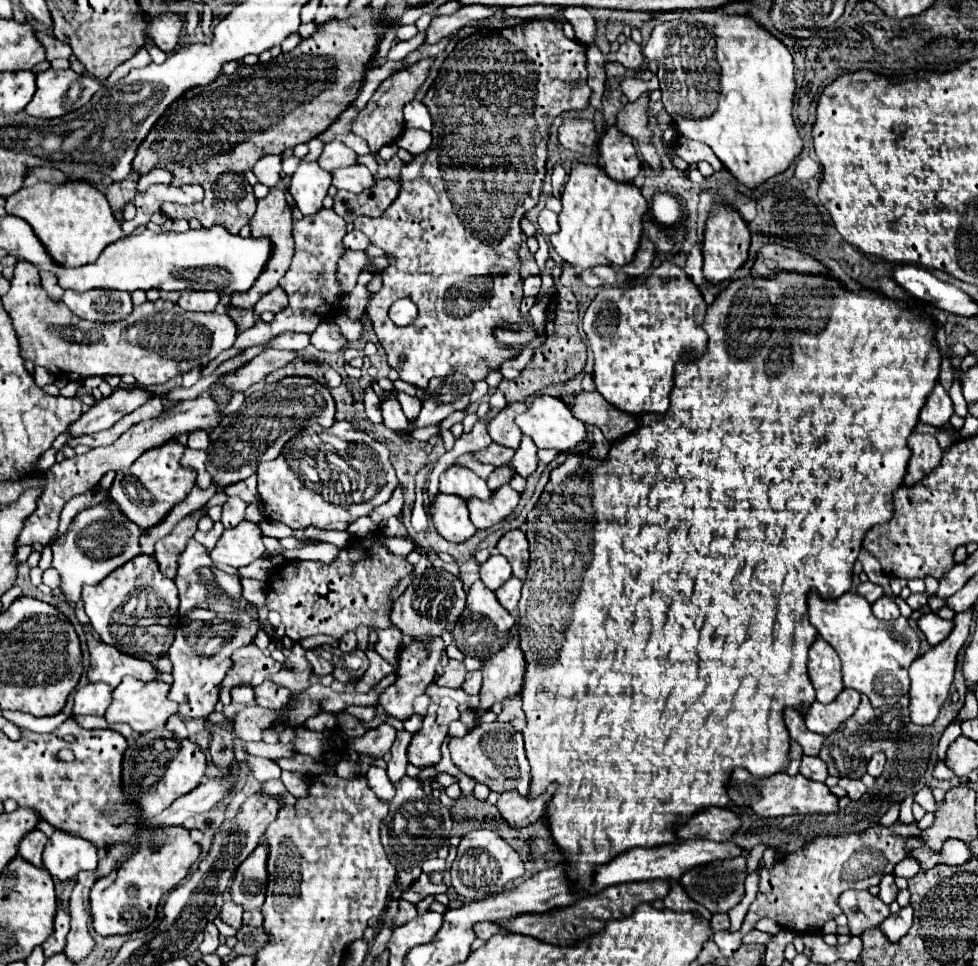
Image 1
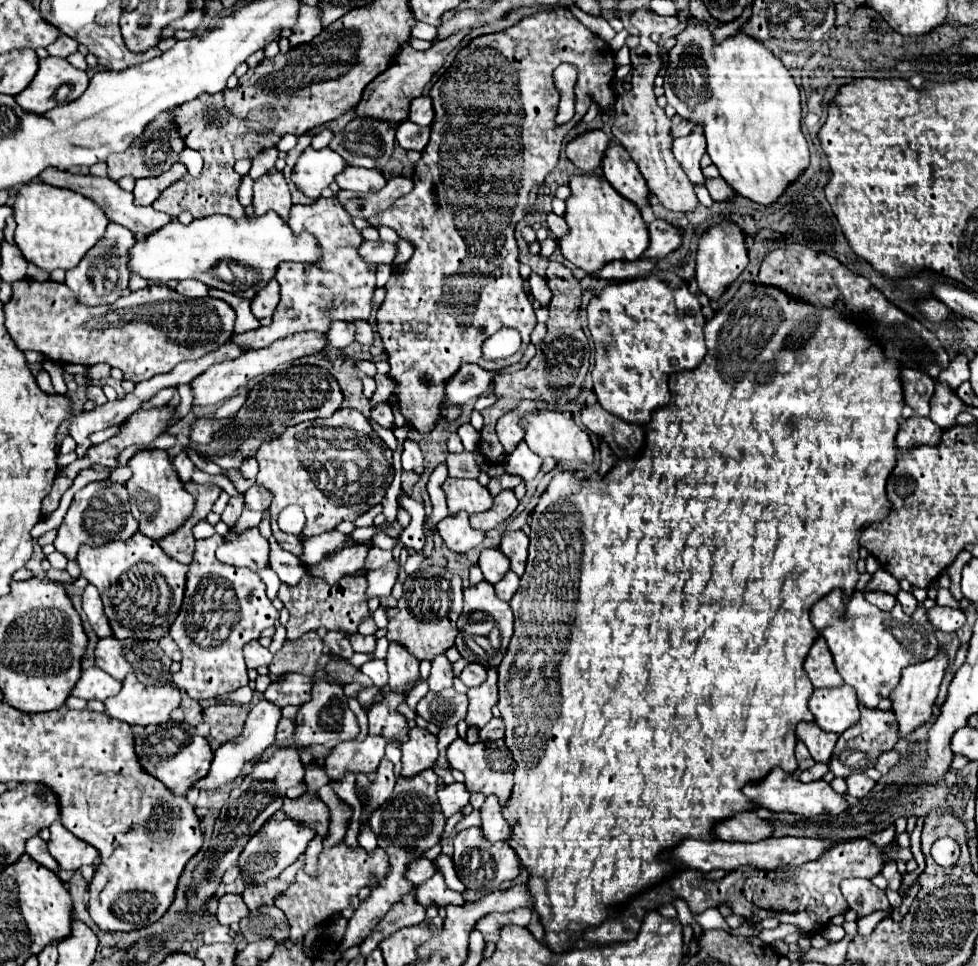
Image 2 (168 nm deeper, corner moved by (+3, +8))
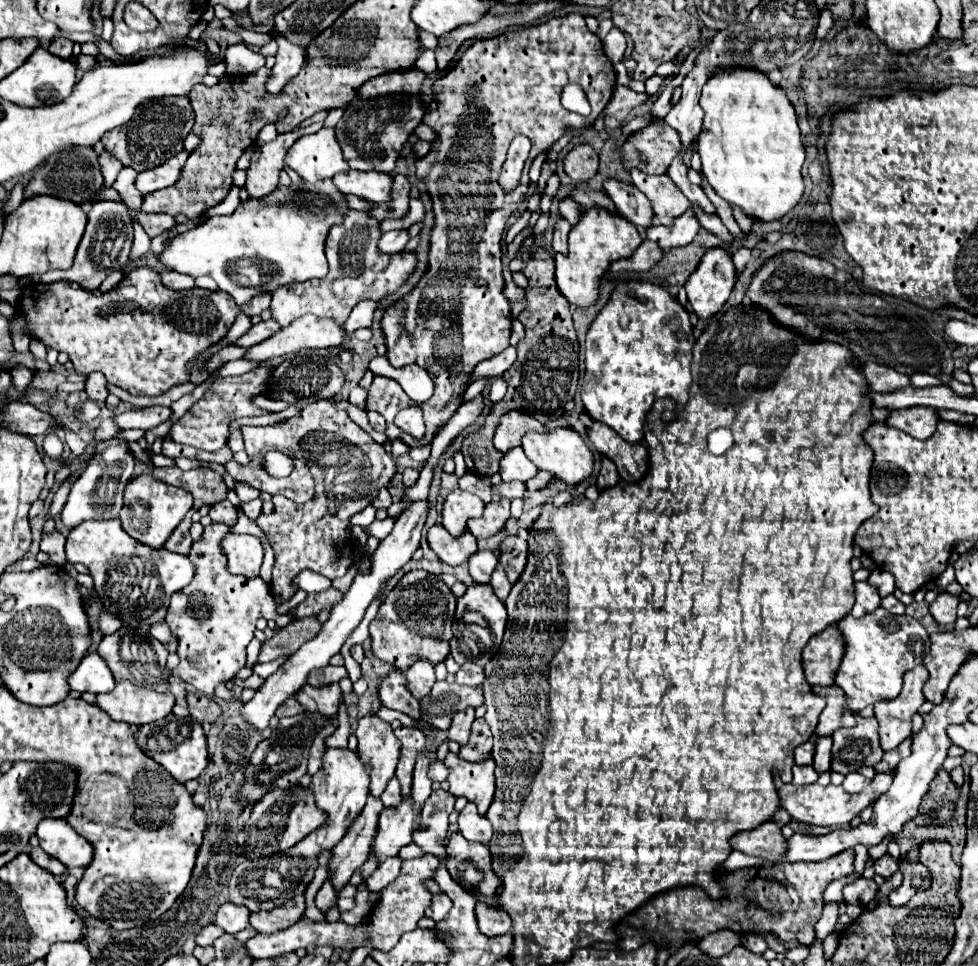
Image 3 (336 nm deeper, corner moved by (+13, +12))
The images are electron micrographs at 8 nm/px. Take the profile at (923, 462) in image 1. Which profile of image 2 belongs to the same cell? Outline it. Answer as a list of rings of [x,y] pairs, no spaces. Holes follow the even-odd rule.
[[[912,416],[900,424],[900,430],[896,436],[898,452],[910,452],[920,444],[938,444],[940,434],[942,434],[942,428],[936,426],[930,418]]]

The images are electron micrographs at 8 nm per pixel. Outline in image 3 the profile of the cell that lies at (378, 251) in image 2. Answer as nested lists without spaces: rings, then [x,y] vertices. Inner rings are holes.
[[[392,230],[392,232],[384,232],[382,238],[380,238],[380,252],[384,254],[396,254],[396,252],[402,252],[404,246],[408,244],[410,236],[408,236],[408,230]]]

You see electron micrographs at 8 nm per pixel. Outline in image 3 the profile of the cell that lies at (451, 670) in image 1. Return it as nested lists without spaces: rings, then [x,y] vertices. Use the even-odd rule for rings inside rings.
[[[418,660],[416,664],[412,664],[404,676],[408,678],[408,690],[412,692],[412,696],[416,700],[422,700],[424,696],[428,696],[428,692],[432,690],[436,678],[434,678],[434,668],[430,662],[426,660]]]

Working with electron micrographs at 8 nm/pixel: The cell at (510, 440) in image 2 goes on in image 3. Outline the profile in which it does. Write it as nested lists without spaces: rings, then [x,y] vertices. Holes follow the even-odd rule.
[[[508,412],[502,416],[500,426],[494,434],[494,446],[498,452],[508,452],[516,446],[520,446],[520,440],[524,436],[524,432],[548,432],[548,428],[544,424],[540,424],[534,416],[524,414],[524,412]]]

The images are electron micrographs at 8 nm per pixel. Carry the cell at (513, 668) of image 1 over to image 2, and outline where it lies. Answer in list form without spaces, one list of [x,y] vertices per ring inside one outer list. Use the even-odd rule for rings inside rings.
[[[494,666],[488,668],[488,678],[478,688],[468,690],[470,706],[466,714],[468,726],[484,728],[492,718],[492,706],[498,702],[498,670]]]

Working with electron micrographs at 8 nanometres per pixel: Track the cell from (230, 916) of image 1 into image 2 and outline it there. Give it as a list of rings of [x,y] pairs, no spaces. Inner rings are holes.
[[[222,894],[218,898],[220,906],[218,906],[218,912],[216,912],[216,918],[220,924],[234,924],[234,922],[240,922],[240,918],[244,918],[248,914],[248,908],[242,900],[240,894]]]

